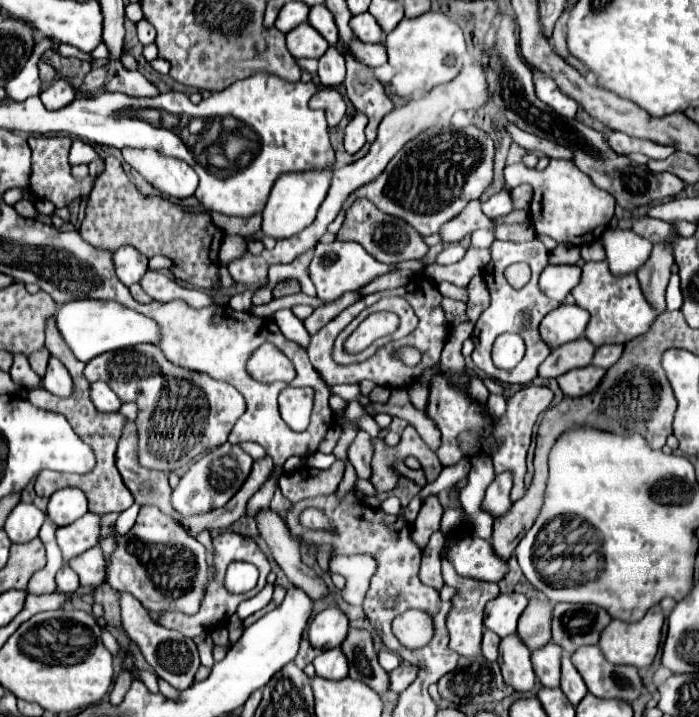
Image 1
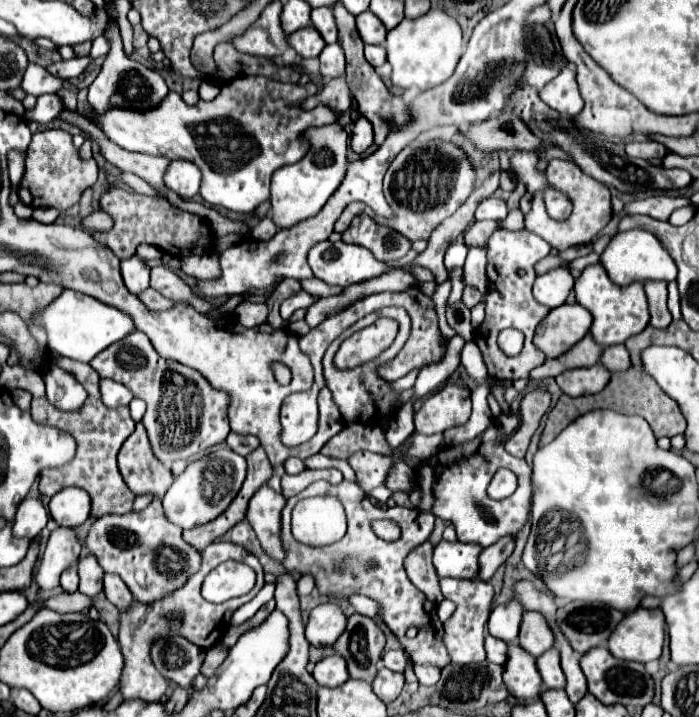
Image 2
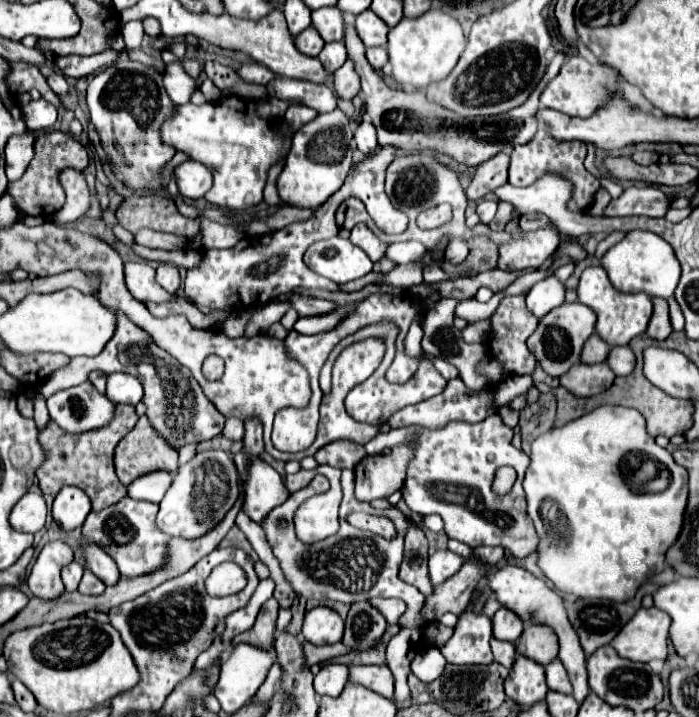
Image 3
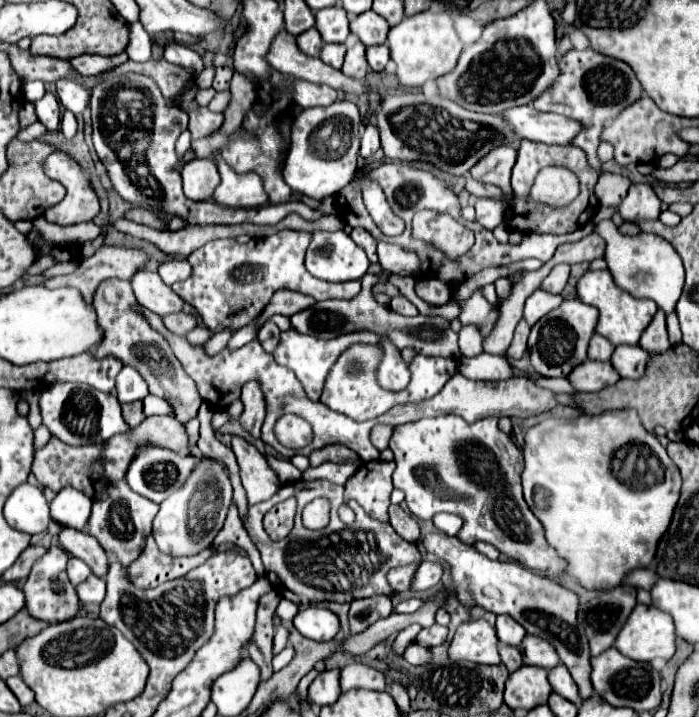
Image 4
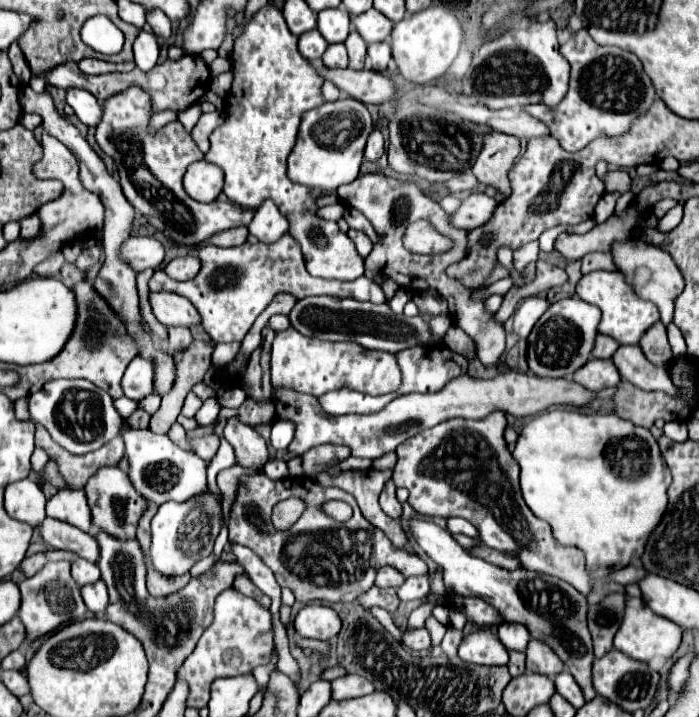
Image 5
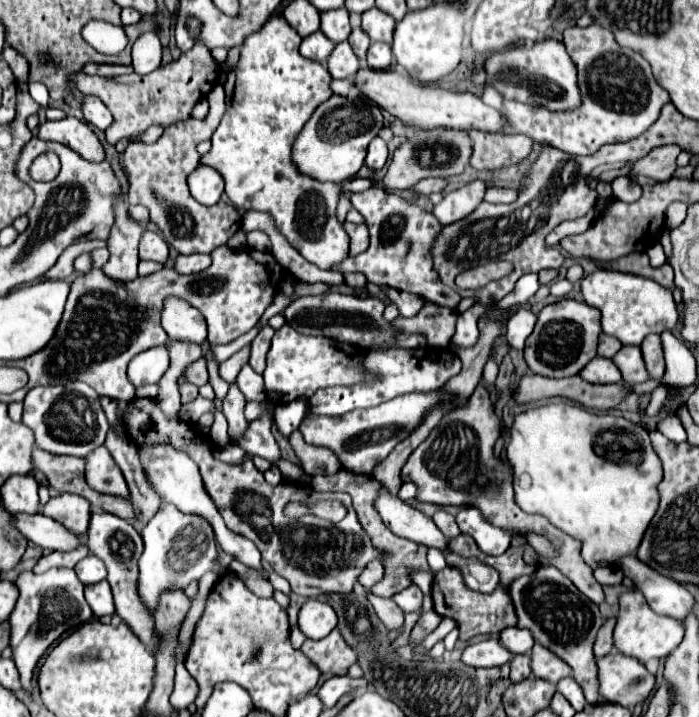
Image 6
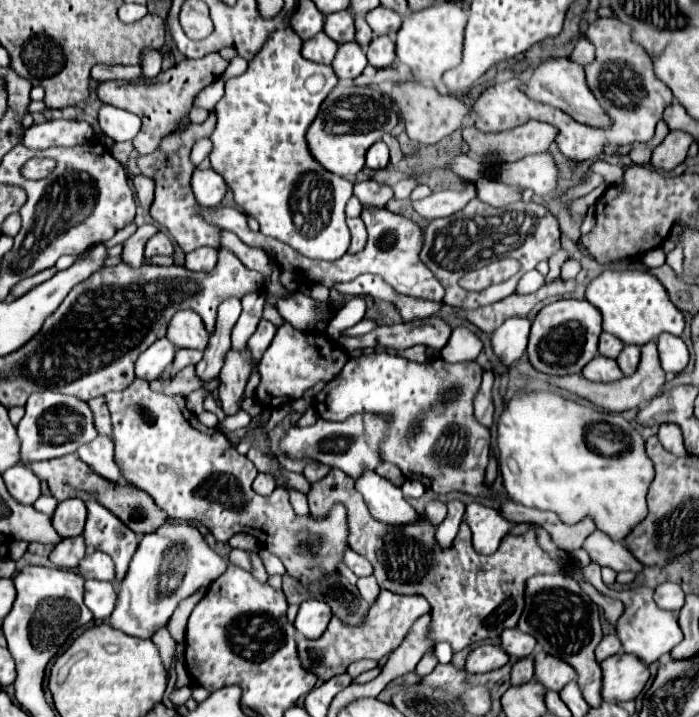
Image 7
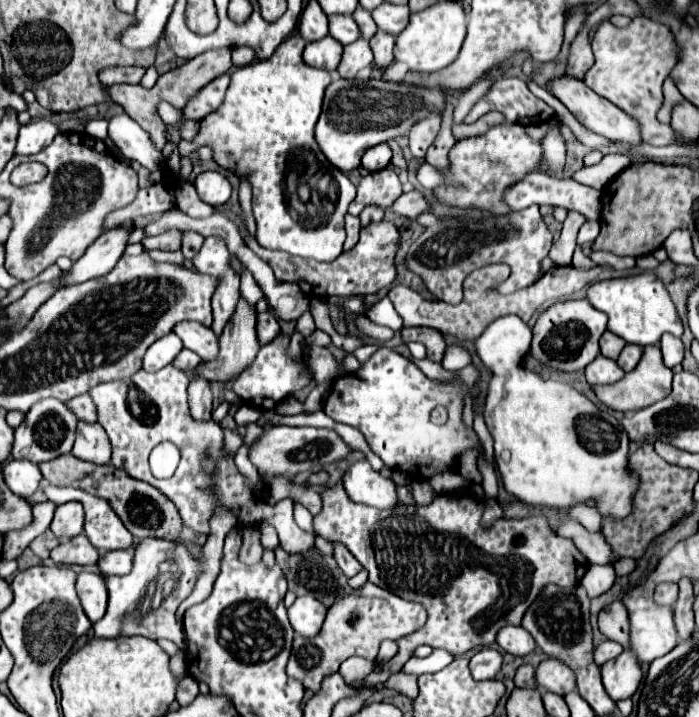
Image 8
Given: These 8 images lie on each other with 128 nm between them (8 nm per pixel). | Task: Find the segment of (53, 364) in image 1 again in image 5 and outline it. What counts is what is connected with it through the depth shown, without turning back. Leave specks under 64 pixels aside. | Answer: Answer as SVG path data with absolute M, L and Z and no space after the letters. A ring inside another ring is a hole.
M52 380L44 384L40 392L28 398L28 412L32 422L42 424L56 444L76 456L98 450L98 446L120 432L122 424L120 414L112 406L112 398L88 380ZM150 430L126 432L126 456L129 461L129 479L134 488L150 502L164 504L168 500L184 502L192 496L206 492L206 462L194 452L178 448L168 436L154 434Z

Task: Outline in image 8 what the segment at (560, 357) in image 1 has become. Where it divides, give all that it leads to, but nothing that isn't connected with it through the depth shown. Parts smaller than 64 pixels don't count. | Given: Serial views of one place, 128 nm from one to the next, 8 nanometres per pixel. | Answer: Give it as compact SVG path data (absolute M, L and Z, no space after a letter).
M608 330L600 338L600 352L602 352L602 356L606 356L610 360L616 360L624 346L626 346L626 342L620 336L616 336L616 334L608 332Z

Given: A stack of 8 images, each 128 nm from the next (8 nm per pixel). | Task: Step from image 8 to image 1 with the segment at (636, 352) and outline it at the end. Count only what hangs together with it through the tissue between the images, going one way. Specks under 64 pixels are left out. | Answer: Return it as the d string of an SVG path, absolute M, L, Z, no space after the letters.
M620 344L600 346L600 348L596 348L596 354L594 354L592 364L598 366L598 368L608 370L612 364L616 364L616 360L620 360L622 352L624 352L624 346L620 346Z

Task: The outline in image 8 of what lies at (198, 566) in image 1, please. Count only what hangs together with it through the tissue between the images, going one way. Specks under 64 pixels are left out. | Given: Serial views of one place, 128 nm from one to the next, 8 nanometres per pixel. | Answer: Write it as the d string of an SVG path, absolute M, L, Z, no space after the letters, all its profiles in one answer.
M80 420L80 428L76 428L76 442L72 454L82 460L90 460L94 464L108 464L110 462L110 440L104 428L96 422Z

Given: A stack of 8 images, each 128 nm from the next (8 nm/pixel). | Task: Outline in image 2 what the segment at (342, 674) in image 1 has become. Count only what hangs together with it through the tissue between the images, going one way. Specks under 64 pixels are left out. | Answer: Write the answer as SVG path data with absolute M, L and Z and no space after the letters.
M342 656L322 658L316 664L312 674L314 674L314 680L318 682L318 686L326 686L326 688L336 688L350 678L348 670L346 670L346 660Z

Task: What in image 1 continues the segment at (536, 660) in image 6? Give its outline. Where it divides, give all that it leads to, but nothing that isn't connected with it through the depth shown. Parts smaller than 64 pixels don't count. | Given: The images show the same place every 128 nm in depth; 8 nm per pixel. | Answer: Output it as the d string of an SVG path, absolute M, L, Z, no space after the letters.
M532 598L518 620L518 636L528 650L538 650L550 642L550 620L552 604Z

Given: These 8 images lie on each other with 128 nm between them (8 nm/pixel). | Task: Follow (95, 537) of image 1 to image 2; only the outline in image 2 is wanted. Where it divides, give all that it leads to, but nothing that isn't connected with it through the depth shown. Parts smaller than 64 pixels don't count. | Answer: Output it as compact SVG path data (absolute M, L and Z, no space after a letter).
M56 528L46 544L46 550L40 558L34 582L40 590L52 590L60 586L60 574L64 568L78 562L82 544L78 542L72 528Z

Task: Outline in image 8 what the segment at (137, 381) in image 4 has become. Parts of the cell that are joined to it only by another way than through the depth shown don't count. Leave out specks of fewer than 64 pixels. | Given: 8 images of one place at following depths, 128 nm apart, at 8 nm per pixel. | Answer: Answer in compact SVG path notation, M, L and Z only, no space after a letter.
M170 332L162 340L156 340L152 344L152 348L148 348L148 352L144 356L144 366L142 368L148 370L148 372L156 372L156 370L164 368L166 364L170 364L178 356L178 352L182 348L184 348L182 340L174 332Z

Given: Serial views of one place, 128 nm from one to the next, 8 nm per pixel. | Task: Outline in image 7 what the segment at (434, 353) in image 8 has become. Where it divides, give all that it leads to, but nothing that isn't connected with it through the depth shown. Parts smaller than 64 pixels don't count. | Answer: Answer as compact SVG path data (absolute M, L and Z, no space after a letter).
M428 318L402 322L396 326L378 326L364 336L338 338L338 342L346 352L374 348L380 344L395 350L405 350L415 345L430 346L434 352L440 352L448 342L450 332L450 326L440 318Z

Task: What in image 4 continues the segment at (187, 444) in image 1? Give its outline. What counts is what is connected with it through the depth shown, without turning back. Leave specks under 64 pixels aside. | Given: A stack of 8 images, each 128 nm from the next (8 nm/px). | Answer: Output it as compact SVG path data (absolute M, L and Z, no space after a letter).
M104 280L94 294L94 310L98 314L100 328L104 330L104 340L96 348L96 356L116 356L120 358L126 366L134 366L142 378L148 382L150 394L160 396L168 400L174 410L178 422L186 424L190 418L196 418L198 408L202 404L202 396L198 394L198 388L194 380L184 372L182 364L176 360L170 344L160 336L152 326L148 326L148 320L136 310L138 300L132 292L132 286L128 280Z

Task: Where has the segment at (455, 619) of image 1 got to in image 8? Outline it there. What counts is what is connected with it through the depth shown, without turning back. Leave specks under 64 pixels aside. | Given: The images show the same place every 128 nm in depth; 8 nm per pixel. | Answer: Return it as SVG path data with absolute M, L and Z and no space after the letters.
M482 648L470 658L470 672L476 680L492 680L502 668L502 654L494 648Z

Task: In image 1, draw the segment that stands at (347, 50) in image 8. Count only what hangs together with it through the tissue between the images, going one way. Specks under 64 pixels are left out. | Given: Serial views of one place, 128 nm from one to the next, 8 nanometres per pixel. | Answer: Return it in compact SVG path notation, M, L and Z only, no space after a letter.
M330 46L324 56L320 58L318 66L318 76L324 86L338 86L344 82L346 76L346 66L344 66L344 56L336 46Z

